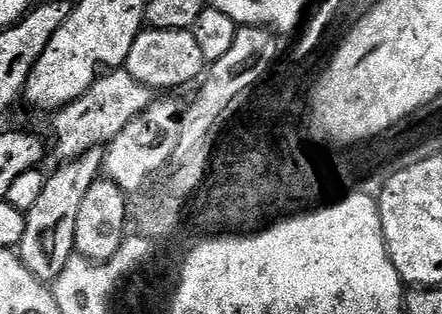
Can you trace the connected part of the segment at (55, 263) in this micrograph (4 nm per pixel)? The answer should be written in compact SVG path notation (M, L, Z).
M94 147L84 155L68 159L45 178L45 189L41 189L41 198L25 214L25 237L21 237L17 254L25 266L38 279L54 281L68 261L76 254L75 234L77 233L77 213L81 209L81 200L89 193L89 185L100 178L104 170L104 148Z

